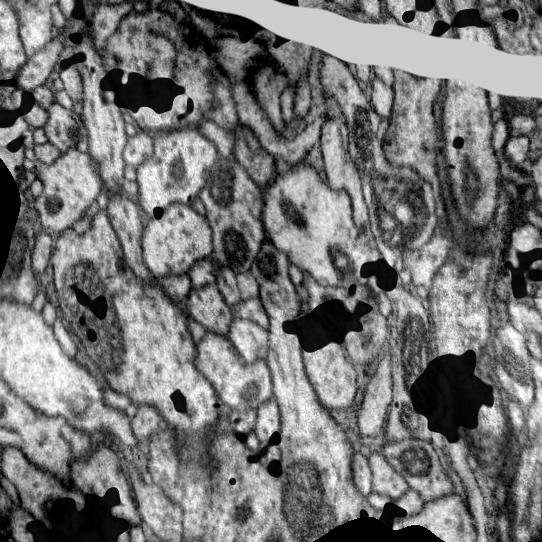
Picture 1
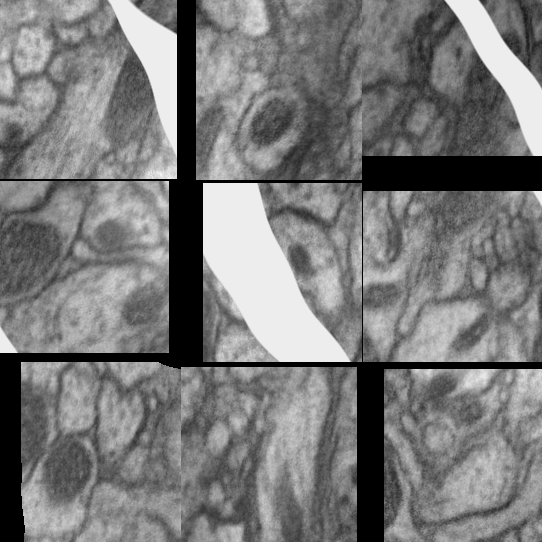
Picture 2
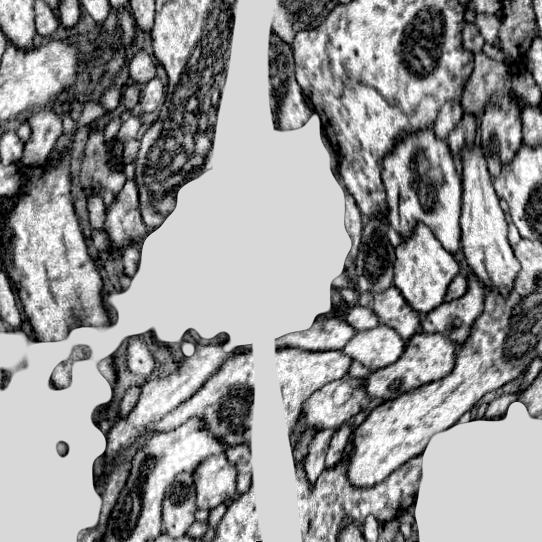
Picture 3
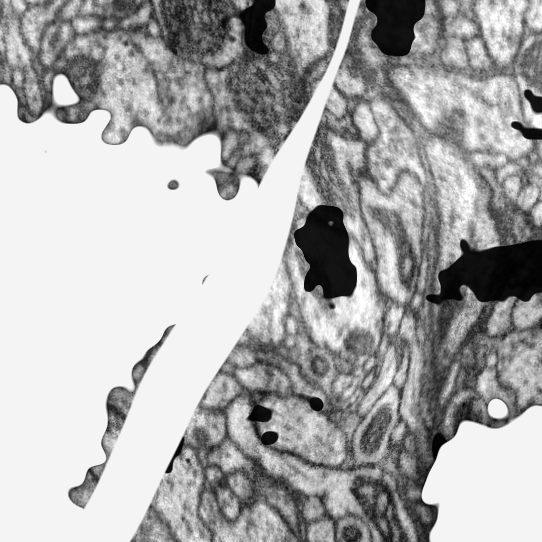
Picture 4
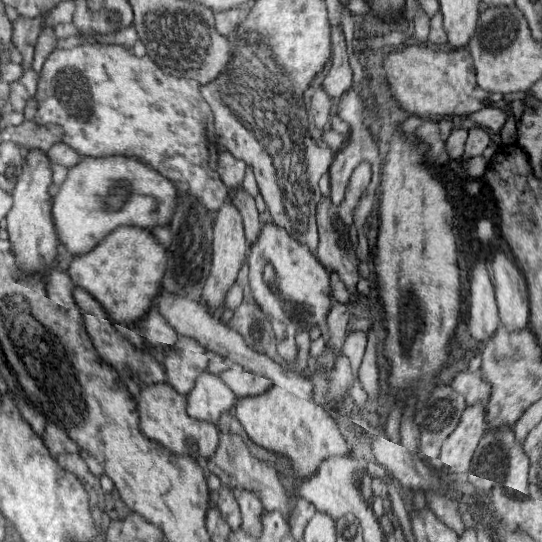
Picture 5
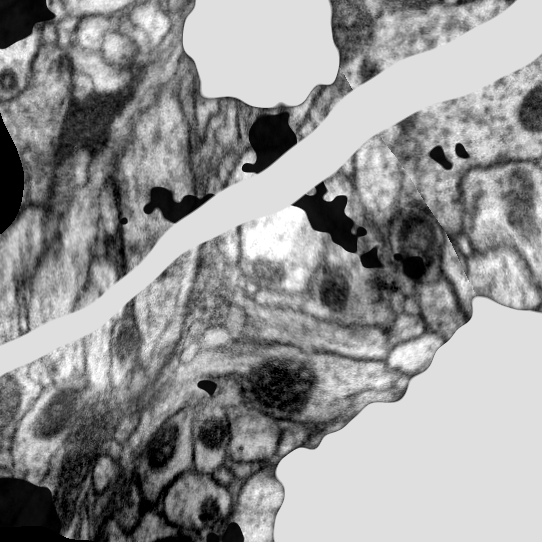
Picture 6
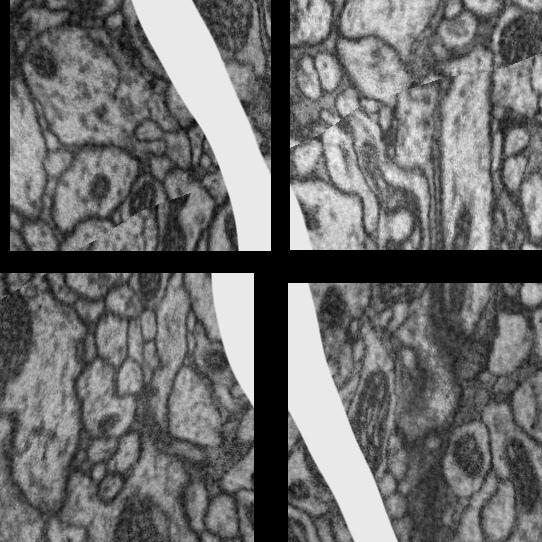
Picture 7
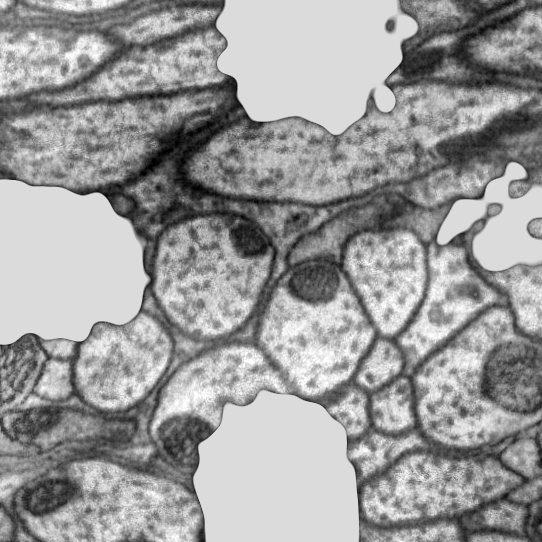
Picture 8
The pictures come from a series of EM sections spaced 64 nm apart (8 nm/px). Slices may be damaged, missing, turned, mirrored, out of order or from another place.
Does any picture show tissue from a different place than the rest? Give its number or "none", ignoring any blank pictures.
8

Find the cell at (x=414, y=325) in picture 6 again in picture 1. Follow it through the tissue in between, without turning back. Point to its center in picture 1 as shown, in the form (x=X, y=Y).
(x=249, y=288)

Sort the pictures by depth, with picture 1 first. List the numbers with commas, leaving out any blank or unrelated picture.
1, 7, 2, 4, 5, 3, 6

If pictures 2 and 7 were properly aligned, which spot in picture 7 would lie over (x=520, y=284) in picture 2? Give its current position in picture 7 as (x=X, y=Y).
(x=172, y=191)

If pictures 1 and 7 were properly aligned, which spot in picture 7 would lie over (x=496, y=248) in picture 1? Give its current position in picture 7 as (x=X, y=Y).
(x=485, y=333)

